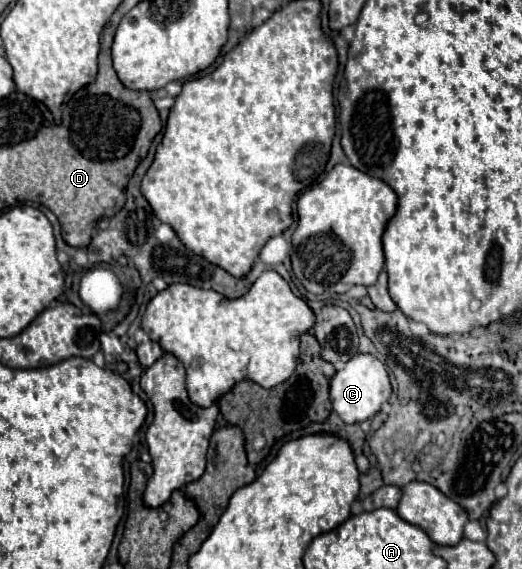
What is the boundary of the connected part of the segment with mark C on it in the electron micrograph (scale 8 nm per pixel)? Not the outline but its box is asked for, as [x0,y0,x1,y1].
[330,354,392,424]

